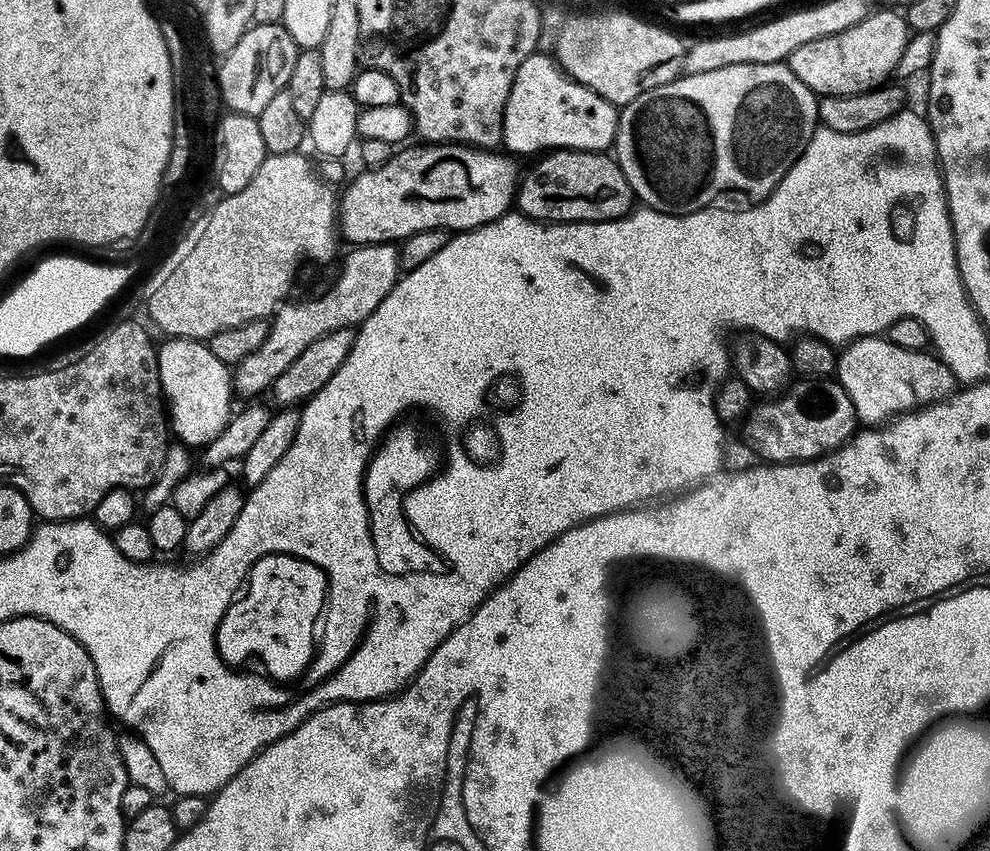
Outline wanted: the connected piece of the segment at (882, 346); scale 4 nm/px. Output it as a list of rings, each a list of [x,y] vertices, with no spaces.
[[[883,335],[863,336],[843,345],[836,357],[834,376],[846,390],[846,394],[850,394],[857,421],[864,426],[879,426],[903,413],[915,412],[916,409],[935,404],[938,400],[947,400],[958,384],[956,375],[941,362],[939,356],[928,350],[904,349]]]

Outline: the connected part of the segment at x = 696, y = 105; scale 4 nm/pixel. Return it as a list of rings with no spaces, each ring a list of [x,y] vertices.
[[[787,63],[779,64],[739,64],[738,66],[722,66],[722,70],[710,70],[709,72],[693,72],[691,74],[681,74],[674,82],[658,86],[638,98],[634,102],[623,105],[619,109],[620,121],[616,131],[616,142],[614,145],[614,155],[622,174],[626,174],[626,182],[632,188],[633,197],[641,205],[653,208],[659,212],[665,212],[671,216],[685,216],[691,212],[700,212],[702,209],[715,205],[719,196],[724,196],[727,192],[741,192],[744,196],[749,196],[749,201],[760,202],[765,196],[771,194],[782,182],[782,178],[798,162],[798,158],[806,150],[810,138],[815,134],[818,121],[818,96],[812,92],[794,70],[790,70]]]

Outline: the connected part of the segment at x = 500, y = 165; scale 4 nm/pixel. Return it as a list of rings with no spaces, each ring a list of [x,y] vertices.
[[[420,142],[415,146],[417,148],[408,148],[409,146],[401,147],[399,151],[389,158],[387,163],[384,163],[380,167],[369,167],[367,170],[362,171],[364,173],[361,176],[356,176],[353,180],[351,177],[347,181],[346,187],[343,189],[345,192],[343,193],[341,191],[338,196],[338,232],[343,239],[345,236],[349,240],[347,242],[349,245],[359,246],[361,244],[403,242],[409,236],[413,236],[419,232],[425,232],[426,230],[434,230],[435,228],[444,228],[450,234],[468,232],[471,228],[477,228],[478,226],[489,224],[498,218],[502,218],[513,207],[516,199],[516,189],[519,185],[522,172],[521,169],[516,169],[515,162],[517,163],[517,161],[511,155],[503,154],[504,156],[499,156],[501,154],[499,151],[486,148],[473,148],[467,144],[425,144]]]

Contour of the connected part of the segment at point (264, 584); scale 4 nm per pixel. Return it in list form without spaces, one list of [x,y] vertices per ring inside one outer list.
[[[280,553],[262,557],[251,568],[243,594],[237,597],[230,610],[224,612],[222,625],[218,628],[218,643],[225,647],[223,657],[227,657],[228,664],[241,666],[246,664],[246,660],[258,658],[261,667],[274,667],[279,670],[289,668],[287,677],[296,679],[299,677],[297,667],[304,665],[304,657],[313,656],[313,642],[302,638],[302,634],[313,627],[316,615],[324,608],[327,593],[325,572],[313,563]]]

